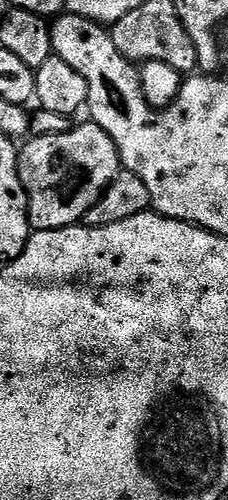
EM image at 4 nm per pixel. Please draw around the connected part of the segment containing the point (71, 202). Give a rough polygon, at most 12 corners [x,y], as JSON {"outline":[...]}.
{"outline":[[100,125],[18,150],[32,230],[80,224],[121,172]]}

